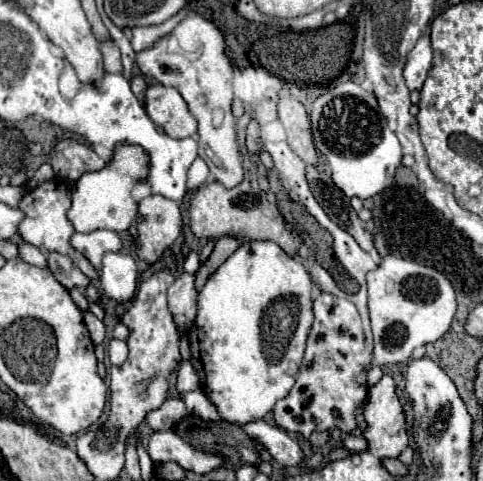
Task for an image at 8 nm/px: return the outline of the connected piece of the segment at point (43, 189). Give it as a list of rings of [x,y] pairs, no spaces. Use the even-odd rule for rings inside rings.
[[[53,179],[53,181],[47,181],[43,185],[39,185],[37,189],[29,189],[27,195],[21,199],[19,207],[25,211],[25,219],[21,221],[19,225],[19,233],[23,237],[25,243],[29,245],[35,245],[37,249],[41,251],[57,251],[61,255],[67,255],[71,257],[71,261],[89,277],[89,279],[97,279],[99,273],[97,269],[93,269],[93,265],[79,253],[75,251],[71,245],[69,245],[69,237],[75,233],[71,221],[67,219],[67,211],[69,211],[69,205],[71,205],[71,191],[69,191],[69,185],[65,181],[59,181],[59,179]]]

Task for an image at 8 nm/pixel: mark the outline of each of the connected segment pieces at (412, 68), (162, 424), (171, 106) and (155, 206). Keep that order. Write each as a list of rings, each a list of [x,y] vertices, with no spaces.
[[[423,35],[417,41],[417,45],[413,47],[413,51],[407,55],[407,65],[405,65],[405,71],[403,71],[405,81],[407,81],[407,87],[411,91],[423,87],[431,65],[433,65],[431,39],[429,39],[429,35]]]
[[[171,397],[161,405],[161,409],[151,411],[147,415],[147,423],[153,431],[163,431],[177,425],[185,415],[187,415],[185,403],[179,397]]]
[[[161,83],[149,85],[145,91],[145,111],[147,117],[163,127],[163,131],[173,139],[191,137],[197,133],[197,121],[189,113],[187,103],[177,89],[165,87]]]
[[[151,195],[139,203],[139,217],[139,257],[147,263],[155,263],[181,233],[179,203],[161,195]]]

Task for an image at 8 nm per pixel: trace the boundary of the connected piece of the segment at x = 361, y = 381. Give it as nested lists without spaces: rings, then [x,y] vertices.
[[[321,293],[313,305],[315,323],[311,327],[305,359],[299,377],[285,399],[279,399],[273,415],[275,423],[291,433],[309,437],[313,431],[331,431],[339,427],[343,433],[357,429],[355,409],[367,395],[367,369],[371,369],[371,353],[365,349],[365,335],[357,307],[329,293]]]

